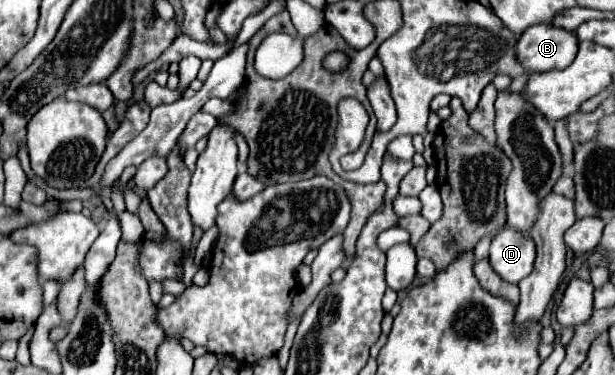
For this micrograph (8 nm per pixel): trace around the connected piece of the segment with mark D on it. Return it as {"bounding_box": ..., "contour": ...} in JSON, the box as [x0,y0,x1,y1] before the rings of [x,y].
{"bounding_box":[489,227,537,283],"contour":[[[509,227],[493,239],[489,261],[491,261],[491,267],[505,281],[519,283],[533,271],[535,255],[537,251],[535,251],[533,239],[527,233]]]}

